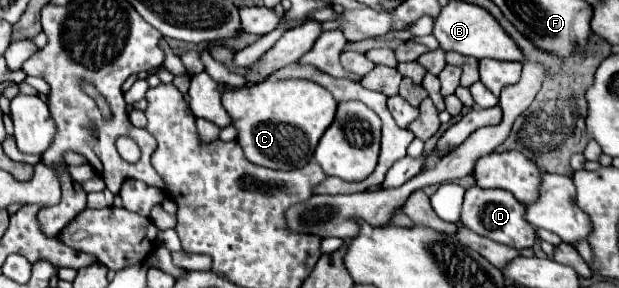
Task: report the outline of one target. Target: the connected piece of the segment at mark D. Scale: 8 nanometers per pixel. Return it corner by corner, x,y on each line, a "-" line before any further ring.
470,186
464,194
460,222
472,232
520,252
524,248
534,246
536,242
536,230
532,224
528,224
528,220
524,220
524,212
526,208
506,190
484,190
484,188
480,190
478,186

